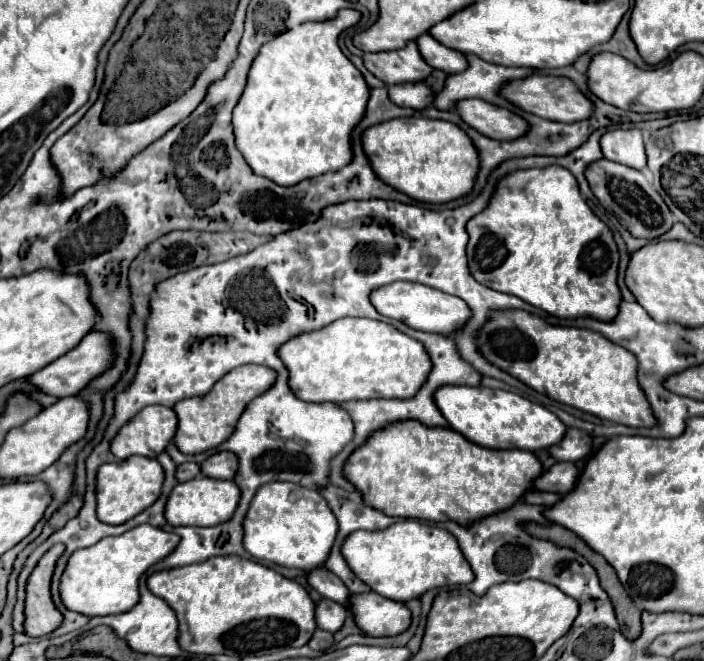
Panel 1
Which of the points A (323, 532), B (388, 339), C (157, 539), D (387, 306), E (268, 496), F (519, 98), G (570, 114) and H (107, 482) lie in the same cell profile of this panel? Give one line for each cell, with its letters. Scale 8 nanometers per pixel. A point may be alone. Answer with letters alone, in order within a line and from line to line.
A E
B
C
D
F G
H

